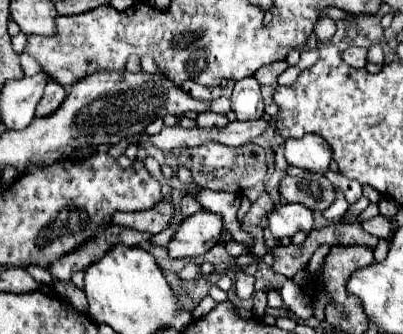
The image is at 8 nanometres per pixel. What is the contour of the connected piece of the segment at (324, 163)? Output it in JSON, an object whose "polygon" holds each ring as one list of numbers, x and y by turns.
{"polygon":[[303,135,301,139,287,139,285,141,285,159,289,165,313,171,313,173,325,173,329,171,331,163,331,147,323,137,319,135]]}

